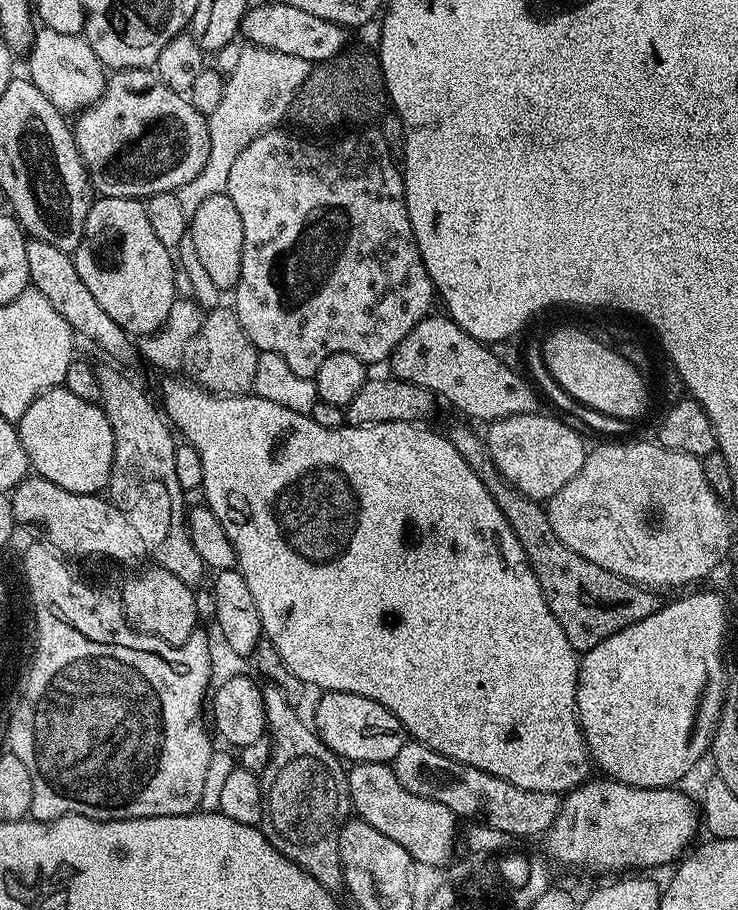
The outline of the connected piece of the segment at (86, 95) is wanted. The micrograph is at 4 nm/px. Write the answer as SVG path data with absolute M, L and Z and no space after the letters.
M41 27L32 40L26 59L27 79L31 80L34 86L38 86L38 90L42 90L42 94L46 94L50 102L54 102L59 112L79 114L104 93L106 69L83 35L57 34L54 30Z

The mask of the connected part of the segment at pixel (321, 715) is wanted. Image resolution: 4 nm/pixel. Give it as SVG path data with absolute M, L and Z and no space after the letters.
M324 692L316 704L314 731L321 742L344 762L365 764L391 762L406 743L402 722L386 706L349 692Z

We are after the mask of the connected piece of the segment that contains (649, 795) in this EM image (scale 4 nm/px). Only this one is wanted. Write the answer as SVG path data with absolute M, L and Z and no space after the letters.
M599 779L579 784L561 799L558 814L542 840L549 861L557 860L572 868L589 868L592 872L620 874L623 868L644 870L640 868L671 865L685 855L686 849L693 843L691 840L696 836L696 818L698 822L698 808L695 803L692 805L693 797L689 793L680 792L676 786L631 788L628 784L619 784L617 780Z

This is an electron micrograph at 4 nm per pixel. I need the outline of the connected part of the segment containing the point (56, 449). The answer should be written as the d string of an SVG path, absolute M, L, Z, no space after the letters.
M66 387L51 388L43 392L34 402L30 402L30 410L22 414L18 421L18 431L22 450L26 450L31 471L35 475L54 482L54 486L62 486L62 490L70 490L74 494L100 494L108 487L110 470L114 462L114 430L110 430L110 422L99 403L78 398L78 394L70 394Z

